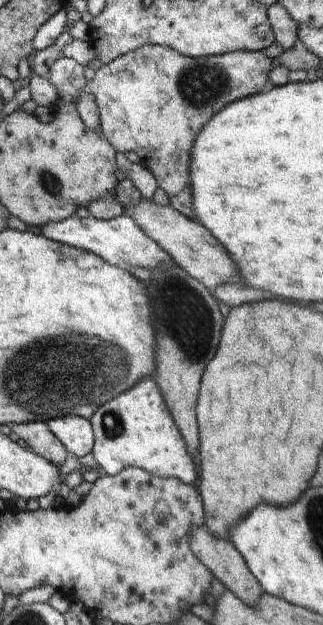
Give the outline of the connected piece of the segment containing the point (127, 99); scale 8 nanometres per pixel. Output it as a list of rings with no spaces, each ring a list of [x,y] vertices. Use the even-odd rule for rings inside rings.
[[[145,45],[104,64],[95,71],[94,80],[87,83],[78,96],[66,98],[76,103],[84,92],[94,96],[101,130],[106,139],[118,152],[134,151],[140,157],[140,163],[154,175],[160,189],[164,189],[171,206],[184,217],[196,220],[189,167],[191,149],[198,134],[202,131],[203,125],[229,103],[266,91],[270,87],[269,73],[272,70],[272,59],[263,51],[239,51],[193,58],[163,45]]]

